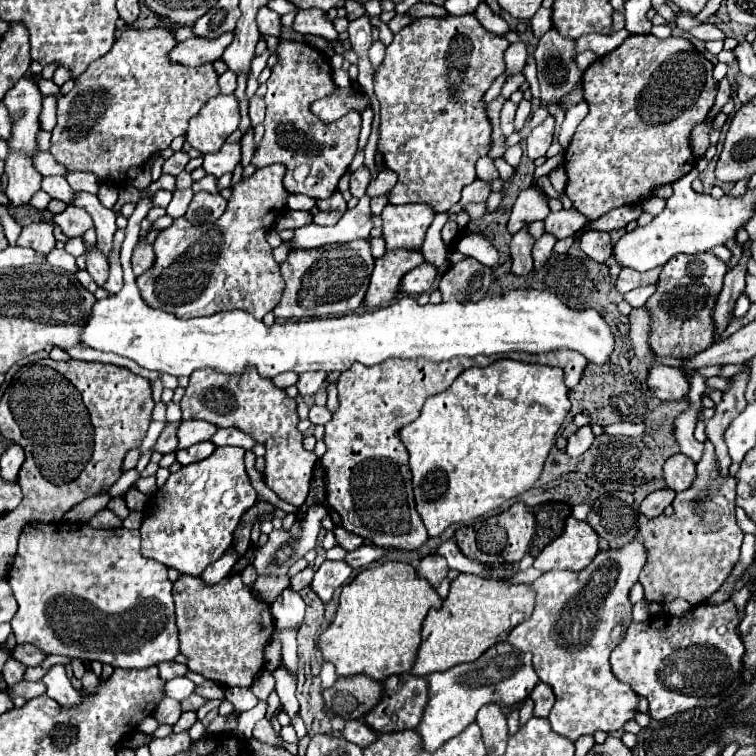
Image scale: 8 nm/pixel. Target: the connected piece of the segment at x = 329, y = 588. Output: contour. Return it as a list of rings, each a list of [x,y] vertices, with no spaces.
[[[325,560],[319,570],[315,572],[313,576],[313,582],[311,582],[311,588],[317,592],[317,596],[323,600],[323,602],[329,602],[335,588],[337,586],[343,586],[347,582],[347,578],[351,576],[353,568],[345,562],[345,560]]]

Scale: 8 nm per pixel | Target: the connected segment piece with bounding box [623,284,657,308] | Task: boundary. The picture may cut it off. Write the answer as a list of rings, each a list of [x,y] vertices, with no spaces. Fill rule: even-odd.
[[[653,284],[653,286],[635,288],[635,290],[627,292],[627,294],[623,296],[623,300],[625,300],[625,302],[629,302],[633,308],[639,308],[639,306],[643,306],[643,304],[649,300],[649,296],[651,296],[655,290],[657,290],[657,286],[655,286],[655,284]]]

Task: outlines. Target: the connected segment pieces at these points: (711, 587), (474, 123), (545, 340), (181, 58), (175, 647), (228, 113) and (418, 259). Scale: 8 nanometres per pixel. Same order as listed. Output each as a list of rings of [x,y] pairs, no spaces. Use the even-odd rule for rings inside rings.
[[[705,440],[705,452],[695,466],[695,480],[691,488],[679,492],[673,500],[671,516],[655,516],[651,520],[641,520],[639,534],[647,546],[647,564],[641,570],[639,582],[645,588],[645,600],[657,604],[669,604],[675,598],[687,600],[691,606],[697,606],[703,598],[711,596],[719,590],[719,586],[727,580],[733,566],[739,560],[739,548],[743,542],[743,530],[735,520],[735,478],[719,474],[719,462],[715,458],[715,446]]]
[[[475,14],[419,18],[395,34],[375,74],[375,96],[381,104],[381,134],[377,148],[383,152],[385,166],[399,176],[399,182],[389,192],[391,204],[427,202],[435,206],[437,212],[445,212],[457,204],[461,188],[477,178],[475,162],[489,152],[491,144],[491,124],[481,98],[495,78],[505,72],[503,54],[507,48],[509,42],[485,30]]]
[[[143,198],[137,202],[137,208],[133,216],[129,218],[129,224],[125,228],[125,242],[121,246],[121,264],[125,274],[125,286],[119,294],[113,298],[97,300],[91,312],[91,318],[81,334],[81,342],[89,348],[113,352],[125,358],[135,360],[139,366],[147,370],[155,370],[159,374],[167,372],[173,376],[191,376],[191,372],[201,368],[211,368],[221,374],[245,374],[245,370],[257,368],[257,372],[263,378],[273,378],[281,372],[307,372],[303,368],[323,368],[323,372],[343,372],[355,362],[361,362],[365,366],[375,366],[385,360],[431,360],[431,362],[443,362],[459,356],[475,358],[479,354],[503,354],[503,352],[553,352],[559,348],[575,350],[583,354],[591,364],[603,366],[611,362],[611,354],[615,350],[615,336],[611,334],[607,322],[601,318],[601,314],[593,308],[575,310],[567,308],[553,292],[547,290],[533,290],[533,288],[517,288],[503,294],[487,294],[479,302],[439,302],[439,304],[425,304],[421,306],[415,298],[405,296],[393,304],[375,308],[371,312],[363,314],[345,314],[345,316],[331,316],[331,318],[311,318],[311,320],[291,320],[291,322],[275,322],[273,326],[265,326],[261,320],[253,318],[247,310],[223,310],[213,316],[195,318],[195,320],[181,320],[169,312],[159,312],[155,308],[149,308],[135,284],[135,274],[131,270],[131,254],[137,244],[139,236],[139,224],[149,212],[151,204],[149,198]]]
[[[225,32],[219,38],[189,38],[171,50],[171,62],[185,66],[201,66],[203,62],[215,62],[233,40],[233,32]]]
[[[31,522],[19,536],[9,584],[19,604],[11,620],[17,644],[35,644],[47,656],[61,654],[81,658],[83,662],[99,660],[113,668],[137,670],[169,662],[179,654],[179,630],[175,626],[171,598],[173,582],[167,578],[167,568],[161,562],[141,556],[139,530],[93,530],[87,524]]]
[[[235,94],[231,96],[215,96],[211,98],[195,118],[189,122],[187,142],[199,150],[201,154],[217,152],[227,136],[235,132],[239,126],[239,100]]]
[[[401,248],[387,250],[385,256],[375,260],[375,270],[371,274],[371,284],[367,290],[365,306],[375,308],[395,298],[403,274],[407,274],[407,270],[423,262],[425,258],[421,250],[401,250]]]

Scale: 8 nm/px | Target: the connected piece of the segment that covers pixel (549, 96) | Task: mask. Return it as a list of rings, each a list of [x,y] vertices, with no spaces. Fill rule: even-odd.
[[[555,28],[541,36],[535,50],[535,62],[543,102],[557,104],[581,78],[583,72],[573,62],[573,48],[573,40],[559,36]]]

